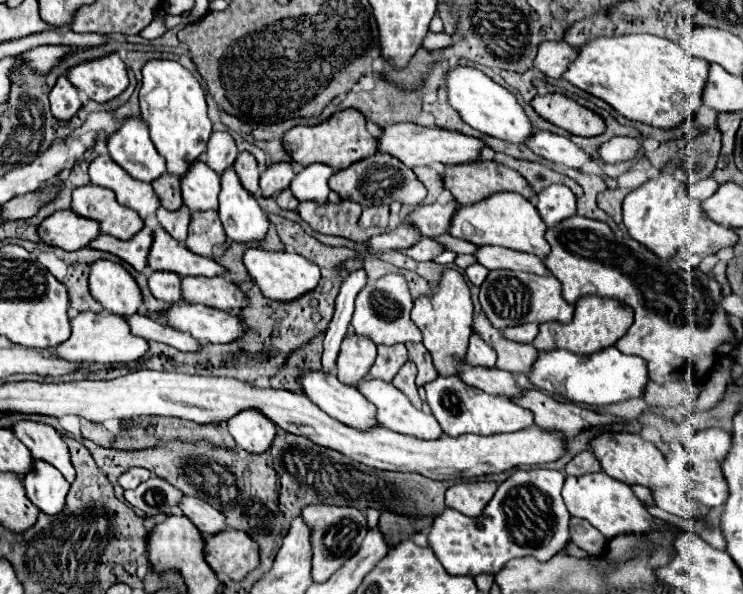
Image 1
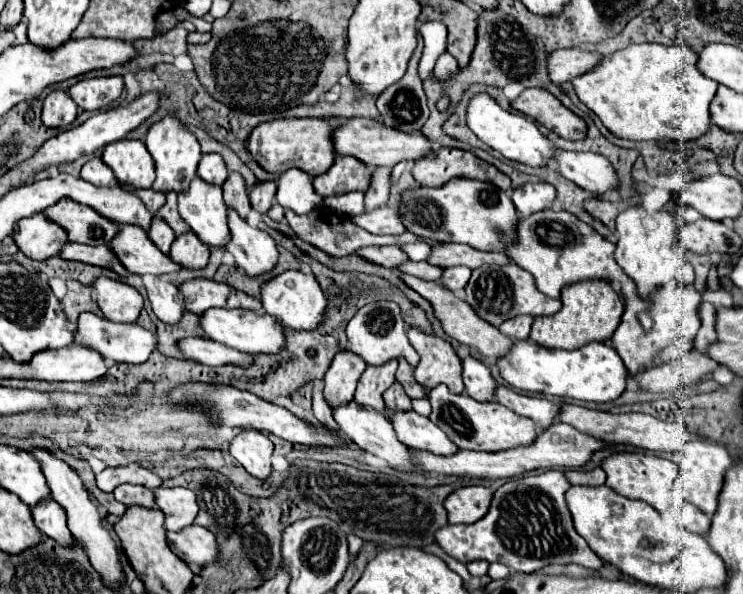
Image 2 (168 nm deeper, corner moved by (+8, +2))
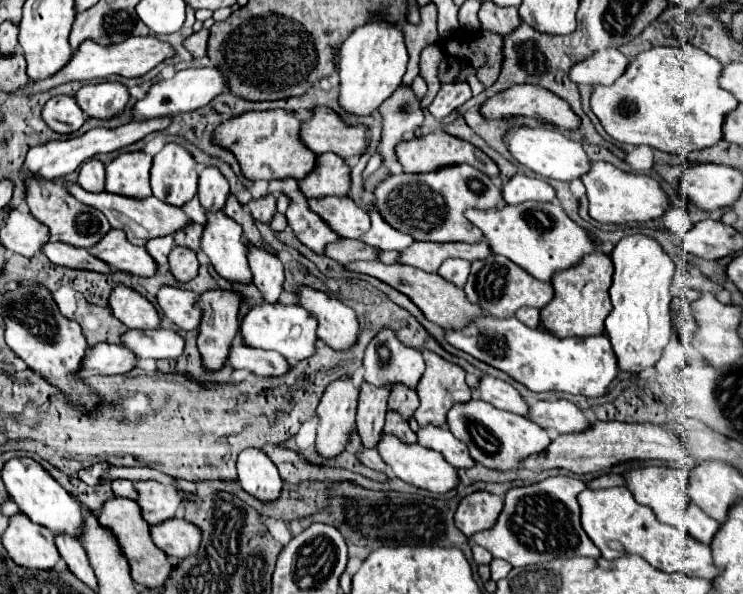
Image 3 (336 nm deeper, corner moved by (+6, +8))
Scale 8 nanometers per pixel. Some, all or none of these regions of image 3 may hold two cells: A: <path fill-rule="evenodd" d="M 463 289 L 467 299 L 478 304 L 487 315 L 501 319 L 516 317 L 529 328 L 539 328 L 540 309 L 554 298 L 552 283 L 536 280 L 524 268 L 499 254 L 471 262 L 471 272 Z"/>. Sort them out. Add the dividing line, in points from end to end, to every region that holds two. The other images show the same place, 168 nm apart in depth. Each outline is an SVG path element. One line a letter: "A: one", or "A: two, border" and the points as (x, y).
A: two, border (539, 309), (523, 306), (514, 313), (515, 316)

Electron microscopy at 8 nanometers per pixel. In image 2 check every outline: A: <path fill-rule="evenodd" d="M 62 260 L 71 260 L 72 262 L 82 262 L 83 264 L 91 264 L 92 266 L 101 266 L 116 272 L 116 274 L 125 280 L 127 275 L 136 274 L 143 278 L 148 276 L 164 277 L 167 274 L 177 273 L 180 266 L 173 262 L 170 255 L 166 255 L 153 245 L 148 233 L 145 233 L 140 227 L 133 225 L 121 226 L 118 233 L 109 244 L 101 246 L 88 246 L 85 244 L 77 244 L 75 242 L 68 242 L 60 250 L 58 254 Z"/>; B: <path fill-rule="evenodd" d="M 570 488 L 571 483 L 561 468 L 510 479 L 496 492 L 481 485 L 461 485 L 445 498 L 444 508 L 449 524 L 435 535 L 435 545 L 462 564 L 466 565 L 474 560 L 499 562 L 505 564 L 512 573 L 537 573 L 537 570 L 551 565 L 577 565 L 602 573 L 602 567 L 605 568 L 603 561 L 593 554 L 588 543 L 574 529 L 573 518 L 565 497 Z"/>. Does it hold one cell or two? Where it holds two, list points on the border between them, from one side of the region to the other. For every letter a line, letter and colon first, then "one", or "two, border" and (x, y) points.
A: two, border (107, 245), (108, 249), (129, 273)
B: two, border (495, 492), (482, 518), (470, 524), (449, 523)

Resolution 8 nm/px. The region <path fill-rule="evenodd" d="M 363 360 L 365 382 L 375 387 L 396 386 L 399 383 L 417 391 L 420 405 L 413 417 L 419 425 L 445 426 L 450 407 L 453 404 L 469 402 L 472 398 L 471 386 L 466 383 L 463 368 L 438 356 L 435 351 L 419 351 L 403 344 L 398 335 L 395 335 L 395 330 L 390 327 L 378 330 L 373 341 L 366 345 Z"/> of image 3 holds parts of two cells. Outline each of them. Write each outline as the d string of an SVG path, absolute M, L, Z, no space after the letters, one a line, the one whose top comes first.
M382 327L374 335L373 341L366 345L364 350L364 380L375 387L396 386L397 383L409 388L417 388L425 371L425 363L421 351L403 344L395 335L395 330L390 327Z
M424 349L421 351L425 371L422 373L421 380L418 381L417 391L420 405L413 414L419 425L435 424L437 426L446 425L447 412L453 404L469 402L471 396L471 386L466 383L465 371L454 362L445 360L438 356L435 351Z

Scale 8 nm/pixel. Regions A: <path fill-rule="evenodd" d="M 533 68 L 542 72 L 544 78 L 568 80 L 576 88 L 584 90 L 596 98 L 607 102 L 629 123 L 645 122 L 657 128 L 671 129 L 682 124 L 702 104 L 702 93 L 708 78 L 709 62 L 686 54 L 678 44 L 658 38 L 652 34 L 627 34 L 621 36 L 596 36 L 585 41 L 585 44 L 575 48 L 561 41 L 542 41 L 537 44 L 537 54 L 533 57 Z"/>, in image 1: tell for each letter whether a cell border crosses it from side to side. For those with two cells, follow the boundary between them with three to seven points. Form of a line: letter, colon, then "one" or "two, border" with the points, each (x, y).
A: two, border (576, 48), (576, 54), (570, 60), (561, 76)

